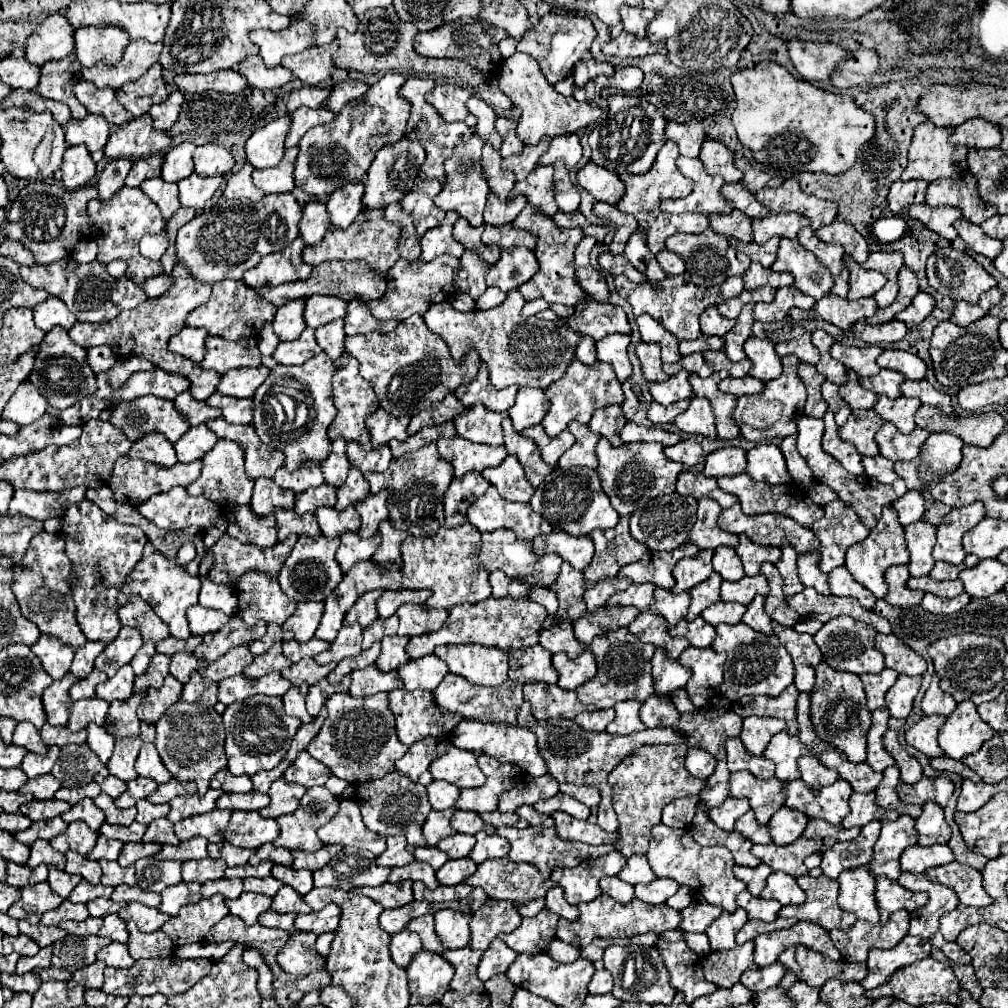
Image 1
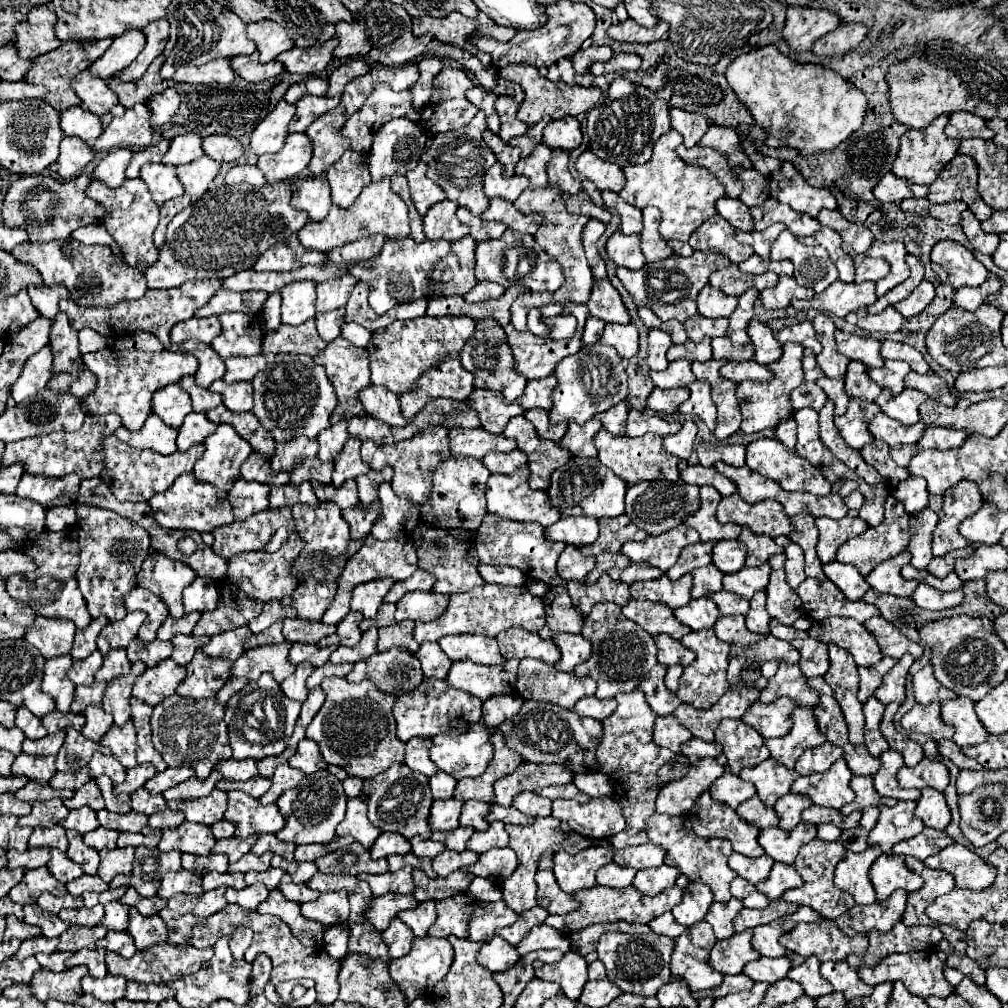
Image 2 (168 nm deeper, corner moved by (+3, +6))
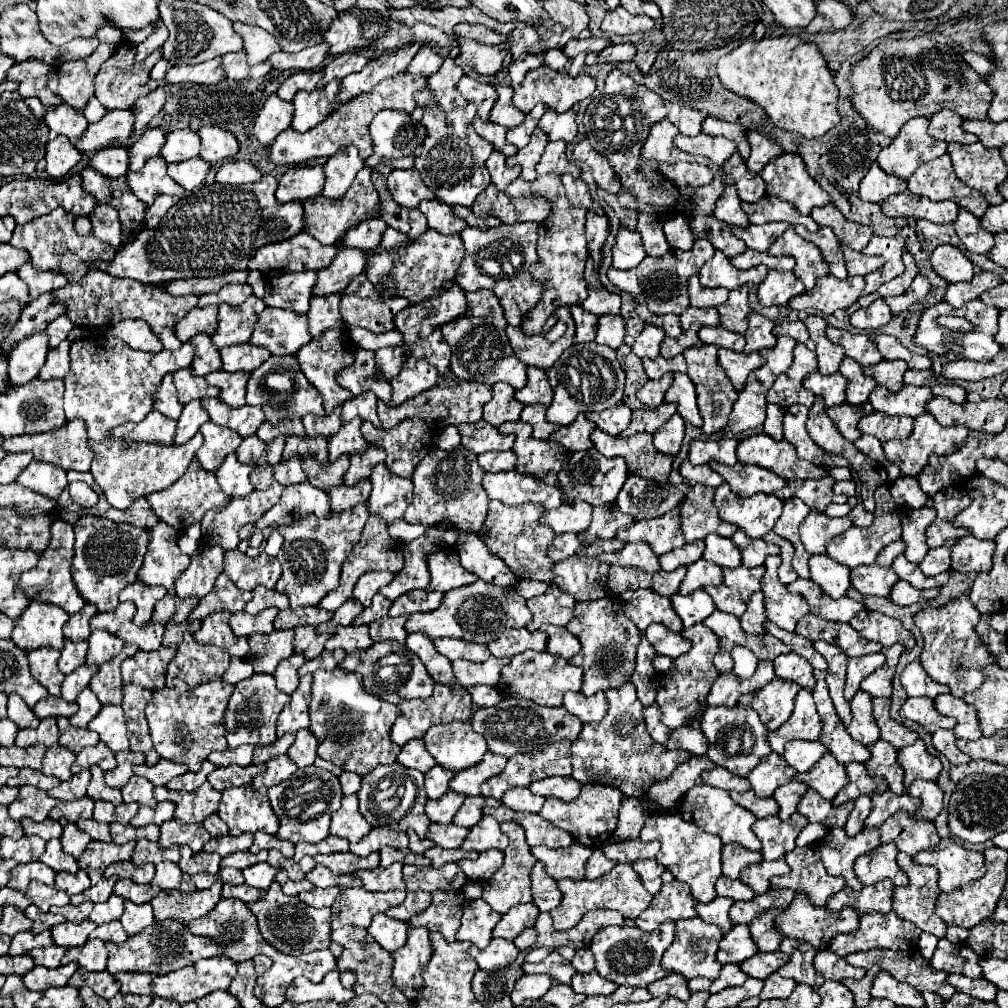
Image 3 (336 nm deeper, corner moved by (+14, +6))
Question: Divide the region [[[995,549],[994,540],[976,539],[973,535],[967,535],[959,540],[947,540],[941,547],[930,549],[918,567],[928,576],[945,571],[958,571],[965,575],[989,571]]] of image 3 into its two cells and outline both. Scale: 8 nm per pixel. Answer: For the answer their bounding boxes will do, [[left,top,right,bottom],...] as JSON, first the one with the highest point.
[[951,535,996,575],[919,540,956,576]]

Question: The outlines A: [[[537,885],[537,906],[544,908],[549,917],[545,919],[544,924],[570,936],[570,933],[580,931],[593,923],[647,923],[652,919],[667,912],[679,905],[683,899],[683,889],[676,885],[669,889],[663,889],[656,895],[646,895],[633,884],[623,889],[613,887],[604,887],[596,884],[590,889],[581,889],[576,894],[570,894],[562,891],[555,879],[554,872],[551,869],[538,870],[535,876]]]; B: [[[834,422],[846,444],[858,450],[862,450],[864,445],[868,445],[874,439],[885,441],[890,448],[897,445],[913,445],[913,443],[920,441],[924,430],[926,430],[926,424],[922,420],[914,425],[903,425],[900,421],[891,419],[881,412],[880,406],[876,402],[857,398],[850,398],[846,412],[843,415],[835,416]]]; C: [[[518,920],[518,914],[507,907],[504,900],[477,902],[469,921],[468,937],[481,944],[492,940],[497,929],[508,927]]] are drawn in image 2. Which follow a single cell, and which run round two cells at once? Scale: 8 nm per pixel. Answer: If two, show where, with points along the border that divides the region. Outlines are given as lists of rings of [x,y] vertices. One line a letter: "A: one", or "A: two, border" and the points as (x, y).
A: two, border (574, 894), (573, 896), (578, 901), (578, 906), (574, 910), (549, 914)
B: two, border (881, 412), (878, 412), (867, 425), (867, 430), (874, 438)
C: one

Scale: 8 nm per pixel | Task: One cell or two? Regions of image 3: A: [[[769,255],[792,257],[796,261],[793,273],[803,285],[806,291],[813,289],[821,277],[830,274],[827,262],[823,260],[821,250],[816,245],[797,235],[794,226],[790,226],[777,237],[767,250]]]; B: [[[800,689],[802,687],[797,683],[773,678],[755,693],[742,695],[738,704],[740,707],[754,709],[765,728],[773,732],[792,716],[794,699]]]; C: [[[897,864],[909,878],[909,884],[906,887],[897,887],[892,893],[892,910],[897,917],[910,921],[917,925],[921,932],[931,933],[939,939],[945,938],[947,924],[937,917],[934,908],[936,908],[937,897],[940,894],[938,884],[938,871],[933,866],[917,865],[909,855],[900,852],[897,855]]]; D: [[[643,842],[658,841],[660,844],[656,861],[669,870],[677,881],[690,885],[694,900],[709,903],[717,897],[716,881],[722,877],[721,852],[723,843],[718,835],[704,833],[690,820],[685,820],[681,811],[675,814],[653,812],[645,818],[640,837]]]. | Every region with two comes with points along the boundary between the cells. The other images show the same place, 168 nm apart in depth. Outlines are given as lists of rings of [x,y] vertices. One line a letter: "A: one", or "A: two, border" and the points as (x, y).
A: one
B: one
C: one
D: one

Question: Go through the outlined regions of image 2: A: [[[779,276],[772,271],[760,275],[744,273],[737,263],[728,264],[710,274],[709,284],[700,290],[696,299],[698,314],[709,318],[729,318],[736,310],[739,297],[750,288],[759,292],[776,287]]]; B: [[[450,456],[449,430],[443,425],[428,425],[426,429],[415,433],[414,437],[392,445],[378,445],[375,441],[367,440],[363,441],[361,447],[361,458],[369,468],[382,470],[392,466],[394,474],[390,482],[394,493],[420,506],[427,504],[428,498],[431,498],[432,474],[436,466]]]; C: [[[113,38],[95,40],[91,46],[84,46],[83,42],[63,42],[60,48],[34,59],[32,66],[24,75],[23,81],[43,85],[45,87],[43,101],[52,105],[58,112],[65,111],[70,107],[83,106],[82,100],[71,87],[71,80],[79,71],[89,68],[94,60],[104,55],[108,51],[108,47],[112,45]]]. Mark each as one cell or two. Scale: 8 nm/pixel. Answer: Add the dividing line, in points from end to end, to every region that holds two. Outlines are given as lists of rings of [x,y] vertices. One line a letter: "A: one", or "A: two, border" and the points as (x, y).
A: two, border (709, 283), (726, 294), (738, 298)
B: one
C: one

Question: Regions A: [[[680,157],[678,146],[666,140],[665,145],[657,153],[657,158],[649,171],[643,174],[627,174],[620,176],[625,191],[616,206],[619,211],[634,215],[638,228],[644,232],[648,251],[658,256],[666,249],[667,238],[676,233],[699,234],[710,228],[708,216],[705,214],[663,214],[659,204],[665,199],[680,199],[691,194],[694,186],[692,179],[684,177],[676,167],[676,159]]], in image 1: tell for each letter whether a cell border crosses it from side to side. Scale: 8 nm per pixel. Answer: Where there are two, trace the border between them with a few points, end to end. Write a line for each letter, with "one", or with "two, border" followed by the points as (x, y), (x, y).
A: one

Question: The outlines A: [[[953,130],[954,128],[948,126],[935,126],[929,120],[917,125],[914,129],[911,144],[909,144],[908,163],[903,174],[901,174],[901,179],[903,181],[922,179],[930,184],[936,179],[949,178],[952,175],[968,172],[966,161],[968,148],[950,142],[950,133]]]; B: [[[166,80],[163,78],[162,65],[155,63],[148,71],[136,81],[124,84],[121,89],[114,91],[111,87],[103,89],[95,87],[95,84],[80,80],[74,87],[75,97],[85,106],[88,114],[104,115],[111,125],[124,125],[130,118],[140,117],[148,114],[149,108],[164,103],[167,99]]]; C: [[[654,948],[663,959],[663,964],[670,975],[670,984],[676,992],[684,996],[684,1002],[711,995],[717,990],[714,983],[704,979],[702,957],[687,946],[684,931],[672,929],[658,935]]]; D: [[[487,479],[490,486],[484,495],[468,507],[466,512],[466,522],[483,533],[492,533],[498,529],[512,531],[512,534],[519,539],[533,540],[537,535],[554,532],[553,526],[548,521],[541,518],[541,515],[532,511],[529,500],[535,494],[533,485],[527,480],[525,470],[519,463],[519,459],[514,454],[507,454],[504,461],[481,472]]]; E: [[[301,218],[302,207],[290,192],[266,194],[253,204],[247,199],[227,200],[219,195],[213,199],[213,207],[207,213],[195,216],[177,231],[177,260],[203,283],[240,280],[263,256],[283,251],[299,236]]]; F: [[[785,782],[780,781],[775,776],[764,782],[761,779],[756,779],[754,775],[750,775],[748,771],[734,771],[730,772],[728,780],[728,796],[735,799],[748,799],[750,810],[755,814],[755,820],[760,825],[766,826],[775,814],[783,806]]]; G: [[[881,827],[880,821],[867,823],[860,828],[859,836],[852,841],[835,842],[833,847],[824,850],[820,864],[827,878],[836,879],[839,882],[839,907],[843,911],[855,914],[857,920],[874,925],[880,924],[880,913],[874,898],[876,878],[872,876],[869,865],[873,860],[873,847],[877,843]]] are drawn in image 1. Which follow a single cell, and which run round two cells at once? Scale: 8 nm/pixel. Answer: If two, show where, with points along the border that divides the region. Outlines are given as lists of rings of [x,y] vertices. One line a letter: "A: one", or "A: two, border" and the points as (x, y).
A: one
B: two, border (116, 91), (116, 100), (131, 116)
C: one
D: two, border (490, 486), (504, 498), (511, 501), (528, 502)
E: one
F: one
G: two, border (868, 866), (863, 865), (845, 870), (837, 879)

